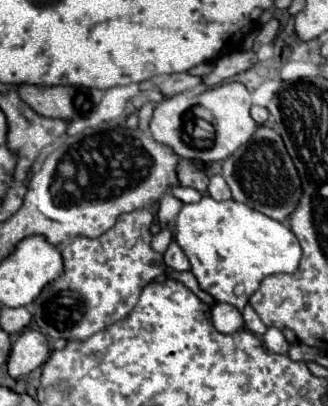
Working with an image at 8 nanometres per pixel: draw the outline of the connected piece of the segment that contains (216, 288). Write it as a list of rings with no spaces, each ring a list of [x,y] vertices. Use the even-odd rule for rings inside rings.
[[[204,195],[198,203],[182,207],[176,219],[176,243],[190,259],[192,273],[196,275],[202,291],[212,295],[218,303],[236,305],[240,311],[246,307],[264,277],[274,273],[294,273],[302,257],[296,235],[284,223],[274,221],[234,199],[216,201],[210,195]],[[238,283],[246,287],[242,297],[232,293]]]

